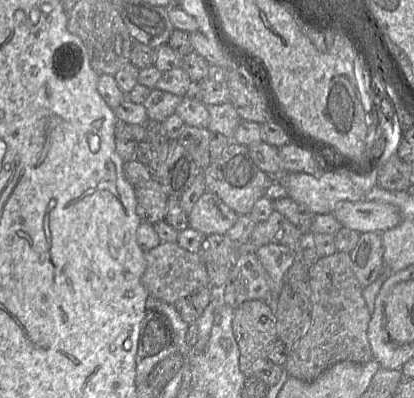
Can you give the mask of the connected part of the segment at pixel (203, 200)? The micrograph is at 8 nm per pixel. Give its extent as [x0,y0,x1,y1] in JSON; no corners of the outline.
[188,193,238,235]

